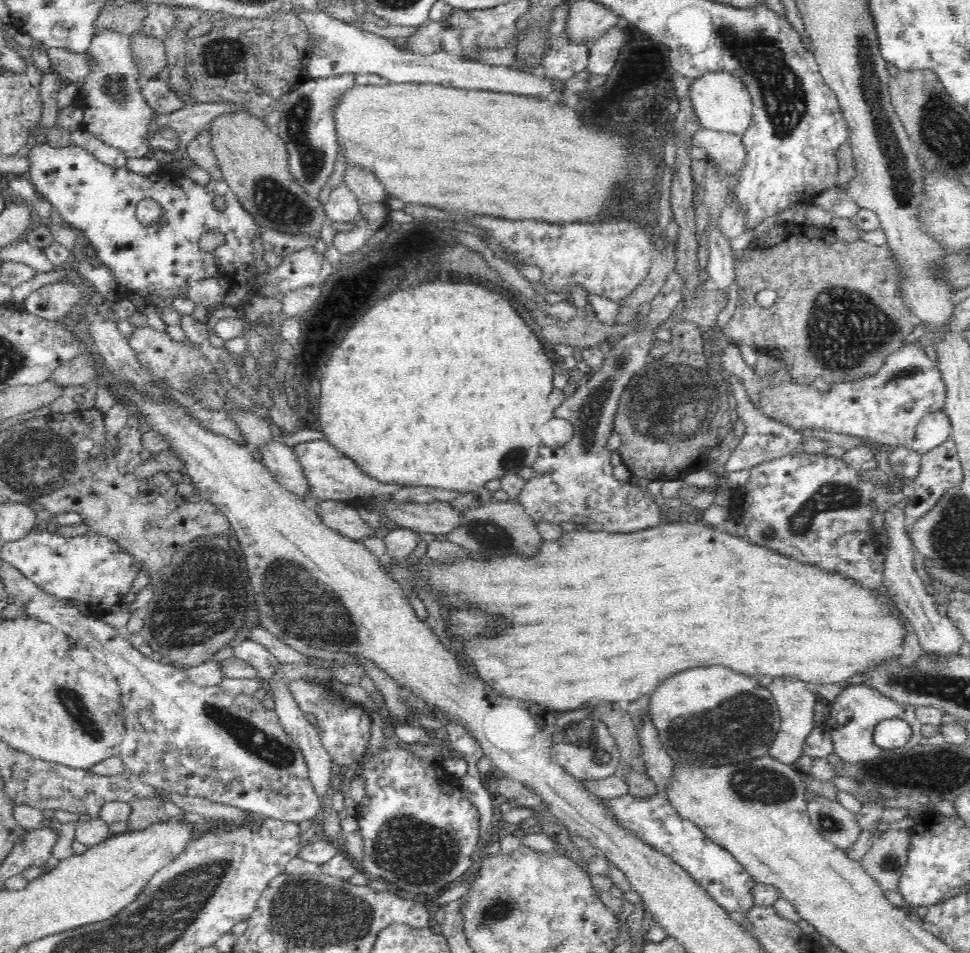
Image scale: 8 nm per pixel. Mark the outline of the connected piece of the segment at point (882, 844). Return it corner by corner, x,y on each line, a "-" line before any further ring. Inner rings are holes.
888,829
861,858
863,869
877,881
885,895
898,891
907,860
909,830

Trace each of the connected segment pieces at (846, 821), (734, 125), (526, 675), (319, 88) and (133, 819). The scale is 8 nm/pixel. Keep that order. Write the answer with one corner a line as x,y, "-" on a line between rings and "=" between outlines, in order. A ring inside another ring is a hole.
817,796
807,803
807,809
816,830
840,850
846,852
858,842
861,827
857,815
848,811
840,802
=
721,69
710,70
691,80
686,88
694,114
702,129
743,134
753,112
753,98
745,82
737,75
=
669,520
660,524
626,533
598,532
597,530
579,530
565,532
556,542
544,541
540,554
526,560
520,557
493,557
492,561
478,562
476,559
462,559
448,564
436,564
422,559
421,571
418,575
423,582
429,583
437,592
445,592
449,603
454,602
456,596
466,596
472,602
484,604
492,612
506,612
512,620
518,620
518,628
504,636
502,640
494,640
494,644
474,644
474,648
466,648
470,658
474,660
478,674
484,680
490,680
498,692
506,692
506,696
522,696
544,706
556,708
556,712
573,711
582,708
580,704
586,702
588,706
592,698
602,698
604,701
632,702
638,700
642,694
654,692
662,680
668,676
696,668
696,666
710,666
710,664
726,664
736,672
748,676
778,676
792,677
804,681
808,686
820,684
837,684
848,680
856,674
868,674
870,668
878,668
900,656
905,648
908,628
902,620
902,612
898,610
894,599
888,596
888,587
883,583
875,585
872,590
869,585
862,584
857,577
846,576
832,568
822,568
818,564
798,562
794,557
786,556
778,550
770,549
765,545
756,544
748,538
738,538
727,533
723,527
710,524
703,525
696,522
672,523
=
343,73
330,78
313,79
288,93
278,128
290,155
290,168
310,193
317,194
327,185
339,151
336,111
343,98
356,86
356,73
=
136,799
129,803
132,807
132,814
127,820
129,832
140,832
156,823
173,821
158,799

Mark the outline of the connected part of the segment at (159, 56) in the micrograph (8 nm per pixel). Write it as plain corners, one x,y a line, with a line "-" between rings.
145,29
136,30
131,35
130,50
142,81
150,80
166,65
165,44

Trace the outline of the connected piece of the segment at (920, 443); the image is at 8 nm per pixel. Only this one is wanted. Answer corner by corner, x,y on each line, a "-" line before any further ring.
944,410
930,413
918,424
915,440
910,448
919,455
924,454
947,442
951,433
951,423

